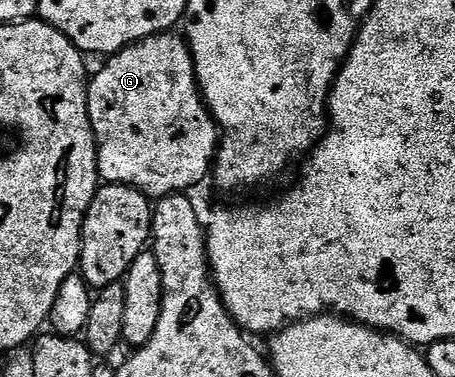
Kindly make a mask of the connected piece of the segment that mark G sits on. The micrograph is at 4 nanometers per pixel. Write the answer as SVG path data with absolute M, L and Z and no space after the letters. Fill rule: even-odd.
M163 33L142 39L123 51L118 51L105 60L106 67L98 72L93 72L88 83L86 92L86 104L90 114L90 124L94 130L94 142L98 145L98 178L103 184L119 183L125 187L135 187L147 197L161 197L164 195L176 195L189 192L189 187L194 187L202 178L209 176L212 171L212 164L216 158L218 144L220 142L220 128L211 117L205 101L202 99L202 92L198 90L198 79L194 76L194 59L190 56L190 44L178 33Z

